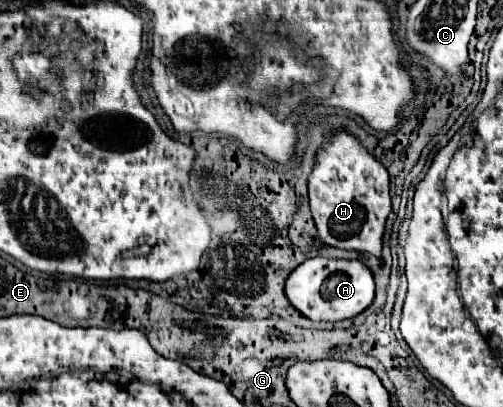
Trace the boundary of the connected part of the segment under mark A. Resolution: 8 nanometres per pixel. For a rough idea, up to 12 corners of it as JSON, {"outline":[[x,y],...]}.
{"outline":[[310,258],[286,280],[312,322],[338,322],[374,300],[360,260]]}

